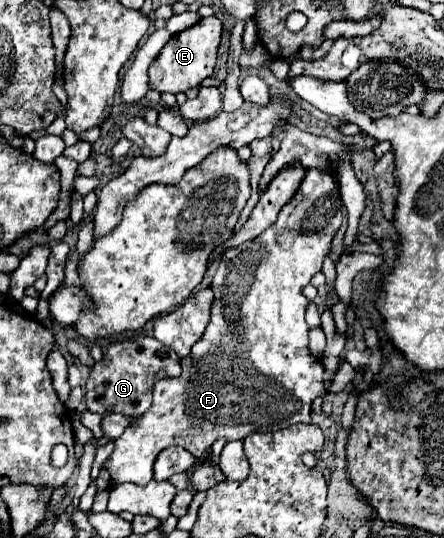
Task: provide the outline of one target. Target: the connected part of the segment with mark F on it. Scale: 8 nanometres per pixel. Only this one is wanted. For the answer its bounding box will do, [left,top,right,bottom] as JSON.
[105,168,343,488]

